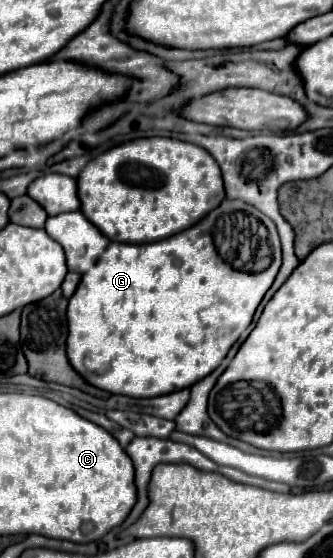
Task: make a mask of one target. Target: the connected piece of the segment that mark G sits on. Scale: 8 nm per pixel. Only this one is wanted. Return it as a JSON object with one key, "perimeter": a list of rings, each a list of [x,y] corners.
{"perimeter":[[[224,200],[216,210],[212,210],[204,220],[200,220],[200,224],[194,224],[194,228],[188,228],[186,232],[178,232],[176,236],[170,236],[170,238],[154,242],[154,244],[114,244],[112,242],[106,248],[106,252],[102,252],[102,256],[98,258],[98,264],[94,264],[94,268],[90,268],[82,276],[78,290],[70,298],[66,313],[68,324],[66,353],[68,360],[70,360],[72,368],[76,372],[80,372],[92,386],[108,390],[112,394],[124,394],[124,396],[134,396],[134,398],[136,396],[152,398],[152,396],[162,396],[166,392],[188,388],[194,382],[208,376],[214,368],[218,368],[218,364],[228,354],[232,344],[250,326],[258,304],[262,302],[264,294],[268,292],[268,288],[272,286],[272,282],[280,270],[280,260],[282,260],[280,240],[278,240],[278,232],[276,232],[274,222],[270,218],[266,218],[262,212],[258,212],[254,206],[240,202],[240,200]]]}

